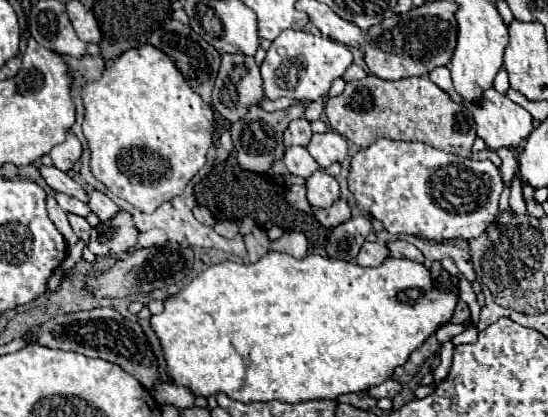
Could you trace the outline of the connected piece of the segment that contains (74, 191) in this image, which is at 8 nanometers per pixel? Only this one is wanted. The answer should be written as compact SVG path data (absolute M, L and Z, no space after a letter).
M39 165L39 171L41 171L43 179L47 181L47 185L51 189L55 189L59 193L65 193L69 197L75 197L75 199L79 199L83 203L89 201L87 191L75 179L71 179L67 173L63 173L63 171L55 169L55 167L43 167L43 165Z

